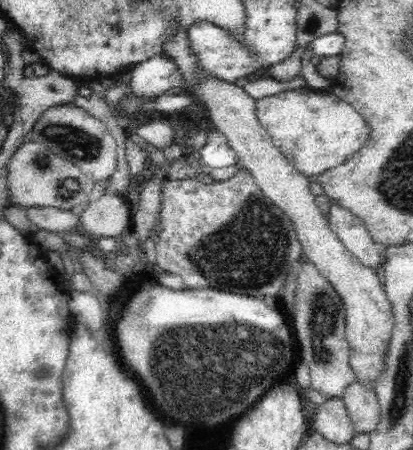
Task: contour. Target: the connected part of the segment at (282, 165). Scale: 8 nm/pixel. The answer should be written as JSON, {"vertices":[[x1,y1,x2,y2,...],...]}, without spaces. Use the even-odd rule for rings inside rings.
{"vertices":[[177,32,177,36,173,36,173,44,170,40,163,46,163,55,171,57,177,67,181,69,181,75,185,77,184,92,195,98,196,103,206,105,207,114,212,120,212,128,222,132,227,137,229,145,237,153,237,165,242,170,249,171,254,178,254,182,258,184,258,188,263,191,263,194,273,201,292,222,294,231,300,240,302,246,302,254,304,259,307,259,319,269,321,275,325,276,337,293,341,301,343,301,345,312,345,338,349,345,349,369,354,372,354,380,359,384,371,384,375,387,377,378,386,370,386,359,389,354,389,346,391,346,392,331,395,329,393,304,387,295,387,291,383,288,379,276,373,267,369,267,362,263,355,255,352,255,347,247,341,242,341,239,332,231,329,226,326,215,321,212,321,209,315,205,315,195,309,191,309,180,303,173,299,172,286,158,283,153,276,148,271,140,271,135,259,124,255,116,255,100,247,97,241,87,236,87,234,83,221,82,214,78,207,78,196,82,200,72,196,70,194,58,188,51,187,32]]}

